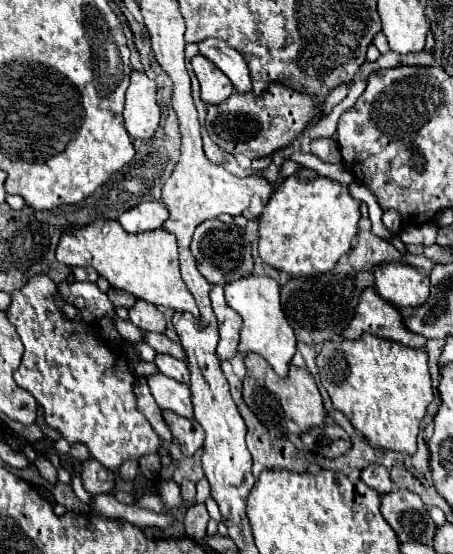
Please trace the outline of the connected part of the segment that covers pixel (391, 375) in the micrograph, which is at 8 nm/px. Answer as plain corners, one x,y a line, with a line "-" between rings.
371,333
351,341
323,343
317,355
319,379
333,407
363,433
371,447
399,453
417,451
417,433
429,403
435,399
425,349
411,349

